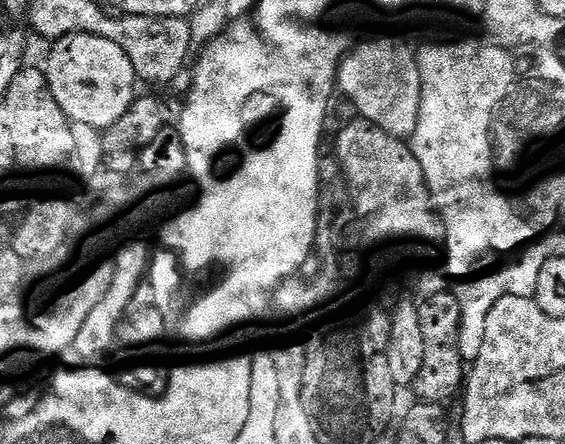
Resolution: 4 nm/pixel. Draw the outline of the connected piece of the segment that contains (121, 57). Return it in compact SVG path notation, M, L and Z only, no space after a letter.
M73 33L58 39L50 48L44 65L46 82L69 121L100 132L122 118L135 100L138 77L130 58L118 44L98 35Z

